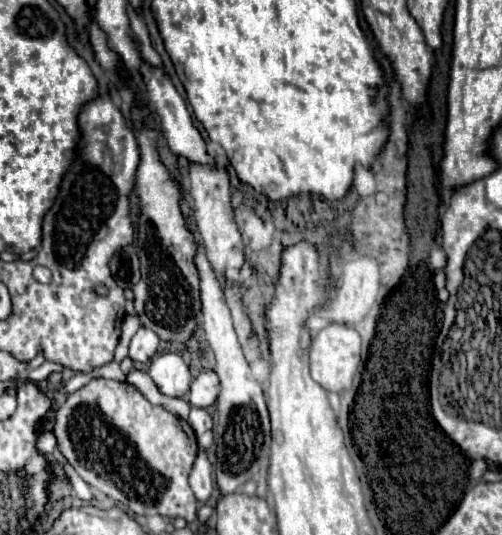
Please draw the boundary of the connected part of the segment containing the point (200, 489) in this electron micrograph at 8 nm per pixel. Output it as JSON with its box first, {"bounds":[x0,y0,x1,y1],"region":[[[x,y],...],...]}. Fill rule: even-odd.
{"bounds":[190,450,215,498],"region":[[[204,450],[198,452],[198,458],[190,472],[190,486],[198,498],[208,498],[212,494],[215,486],[213,467],[210,466]]]}

